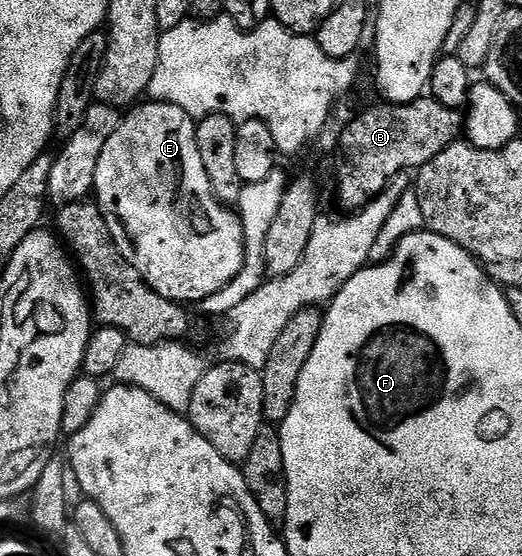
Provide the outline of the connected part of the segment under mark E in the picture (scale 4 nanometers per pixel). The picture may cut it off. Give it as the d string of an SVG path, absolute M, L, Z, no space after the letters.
M162 101L145 104L131 108L116 127L116 135L108 139L104 155L96 163L93 196L118 249L140 271L148 287L169 301L197 303L236 279L246 258L244 227L237 212L218 201L208 183L208 171L204 171L200 147L196 147L195 118Z

